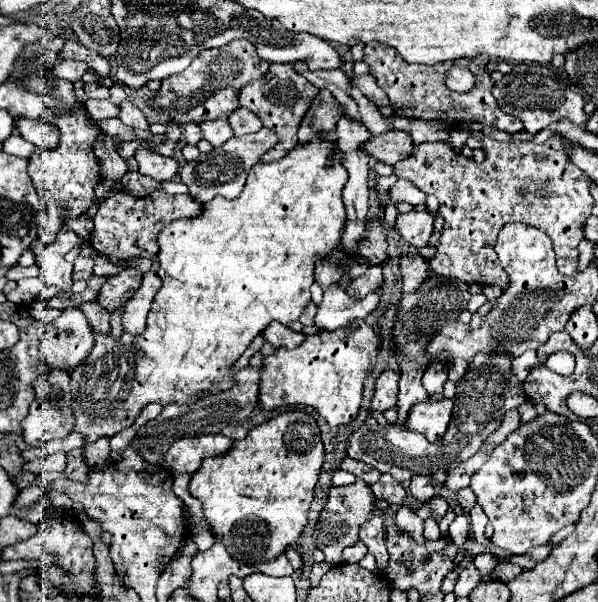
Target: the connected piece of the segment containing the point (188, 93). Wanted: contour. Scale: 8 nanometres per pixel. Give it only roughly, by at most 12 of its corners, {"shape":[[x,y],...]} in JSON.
{"shape":[[256,45],[200,51],[148,105],[178,125],[228,119],[268,73]]}

